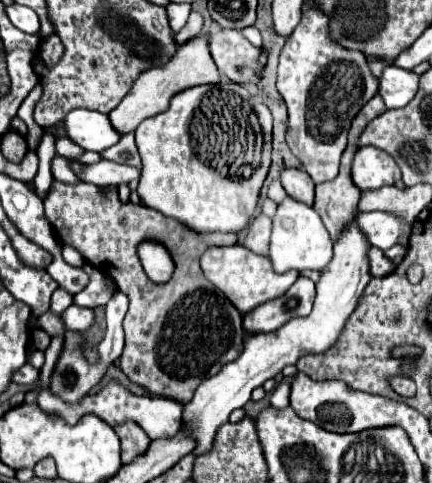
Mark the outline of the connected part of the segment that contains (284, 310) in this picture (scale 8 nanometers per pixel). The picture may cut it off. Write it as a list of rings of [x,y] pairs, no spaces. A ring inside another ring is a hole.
[[[300,277],[282,297],[262,303],[244,315],[244,331],[250,335],[272,333],[292,317],[306,317],[312,311],[314,281]]]

